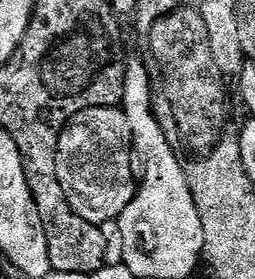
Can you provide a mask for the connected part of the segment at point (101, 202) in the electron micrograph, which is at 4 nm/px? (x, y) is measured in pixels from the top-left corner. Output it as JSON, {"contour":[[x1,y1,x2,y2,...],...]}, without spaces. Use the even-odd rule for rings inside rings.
{"contour":[[92,107,77,113,70,124,62,128,60,143,56,147,56,179,60,179,64,199,68,199,72,211,76,211,80,219,88,219,88,223,99,227,117,221,124,207,132,203,136,188,136,161,132,156,128,115,124,115,120,107]]}

